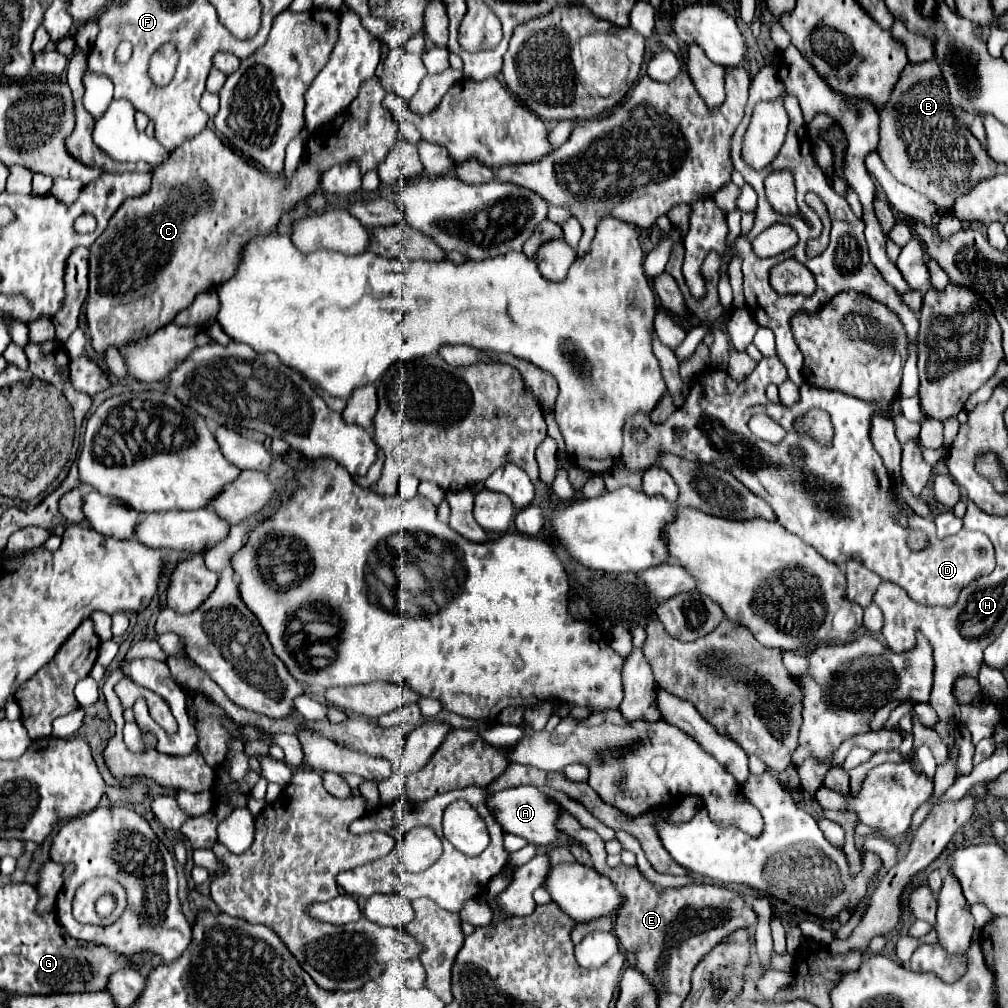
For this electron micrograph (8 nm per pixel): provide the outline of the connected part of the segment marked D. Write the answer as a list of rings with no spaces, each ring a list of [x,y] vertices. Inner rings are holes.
[[[776,356],[762,358],[756,370],[742,382],[736,382],[726,370],[720,368],[704,370],[690,386],[686,402],[674,410],[664,424],[652,424],[644,412],[636,412],[626,418],[624,448],[620,458],[622,464],[630,472],[648,470],[660,456],[664,456],[664,452],[704,464],[720,462],[720,468],[732,470],[732,474],[744,482],[746,488],[772,506],[778,522],[788,532],[816,548],[828,562],[842,568],[848,560],[858,560],[882,580],[900,584],[920,604],[954,606],[962,588],[994,570],[994,546],[982,532],[960,530],[950,538],[936,540],[932,518],[912,514],[908,516],[908,528],[922,530],[928,536],[928,548],[914,552],[906,544],[906,528],[894,522],[900,502],[892,494],[892,480],[886,476],[882,458],[870,440],[872,418],[878,414],[890,420],[896,418],[900,414],[900,398],[892,400],[892,404],[866,402],[842,392],[828,392],[802,384],[800,402],[786,408],[774,406],[766,398],[768,384],[780,384],[780,360]],[[812,408],[820,408],[830,414],[834,436],[828,446],[820,444],[812,436],[800,436],[796,430],[796,422]],[[762,412],[786,430],[786,436],[778,444],[752,436],[748,420]],[[632,428],[644,428],[648,432],[648,440],[644,444],[636,444],[630,438]],[[674,428],[688,428],[688,436],[678,438]],[[794,444],[808,450],[804,464],[794,464],[790,460],[788,450]]]

